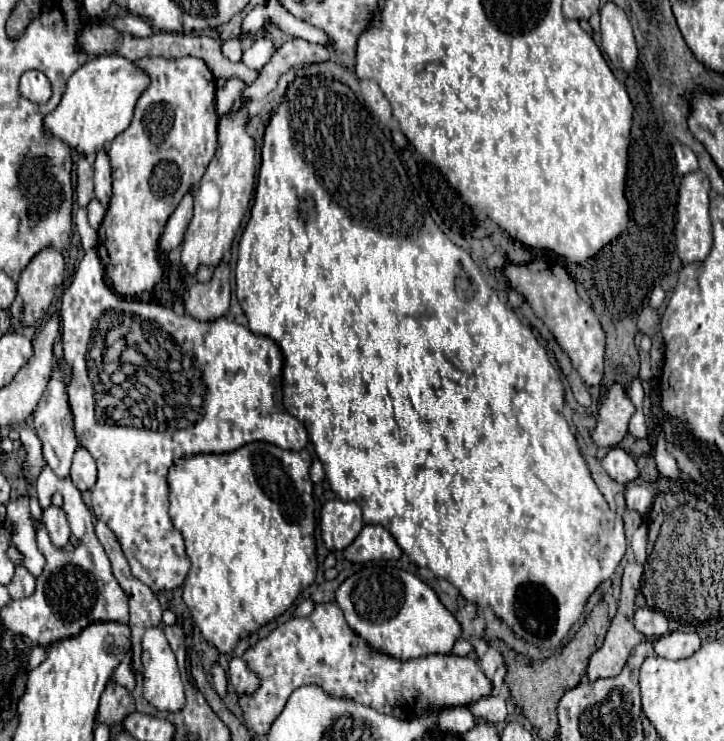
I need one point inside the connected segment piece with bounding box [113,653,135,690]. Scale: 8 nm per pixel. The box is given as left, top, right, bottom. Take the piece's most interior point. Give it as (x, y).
(123, 675)

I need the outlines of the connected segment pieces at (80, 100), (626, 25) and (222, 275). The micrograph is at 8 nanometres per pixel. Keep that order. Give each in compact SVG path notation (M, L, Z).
M105 54L83 64L69 80L59 106L45 116L45 132L63 140L71 150L81 154L95 154L107 146L119 132L129 128L133 108L141 92L147 88L149 76L135 68L135 64L117 54Z
M607 2L601 8L601 46L617 68L625 72L635 70L639 50L633 28L627 14L613 2Z
M221 262L213 270L209 282L195 282L185 302L189 316L207 322L227 314L229 310L229 262Z

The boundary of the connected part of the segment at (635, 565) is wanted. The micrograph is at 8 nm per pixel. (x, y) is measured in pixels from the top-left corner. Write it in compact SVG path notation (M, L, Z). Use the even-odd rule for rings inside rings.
M637 560L633 562L627 562L625 564L625 572L623 572L623 586L621 586L621 598L619 598L619 604L617 604L617 614L615 618L611 620L611 626L607 630L607 636L605 636L605 642L599 650L595 650L589 658L589 666L587 666L587 676L589 680L597 680L597 678L607 678L607 676L617 676L621 672L621 668L625 666L627 658L629 658L629 652L645 640L645 636L641 632L635 630L633 626L633 612L635 612L635 596L637 596L637 590L639 590L639 582L641 582L641 576L643 576L643 564L639 564Z

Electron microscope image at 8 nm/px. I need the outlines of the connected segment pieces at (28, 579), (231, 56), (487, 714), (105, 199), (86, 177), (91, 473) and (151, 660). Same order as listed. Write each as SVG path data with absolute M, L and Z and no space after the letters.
M17 562L15 564L15 576L9 584L9 594L13 600L19 600L25 596L31 596L31 592L35 592L35 576L29 574L29 570L21 562Z
M229 38L221 44L223 48L223 56L231 62L239 62L243 56L243 46L241 46L241 38Z
M487 696L479 700L475 706L471 706L471 712L489 724L499 724L507 720L507 704L501 696Z
M105 150L97 152L95 160L95 196L103 206L109 206L111 200L111 166Z
M81 158L77 162L77 204L87 206L93 198L93 166L87 162L87 158Z
M77 446L77 450L75 450L70 478L73 478L73 484L81 492L93 488L93 482L97 478L96 462L93 460L93 456L87 452L87 448L83 448L83 446Z
M147 628L145 630L141 662L143 662L143 696L145 696L145 700L151 706L155 706L157 710L179 712L185 704L183 682L181 682L181 676L179 676L175 654L171 652L171 646L169 646L161 628Z

